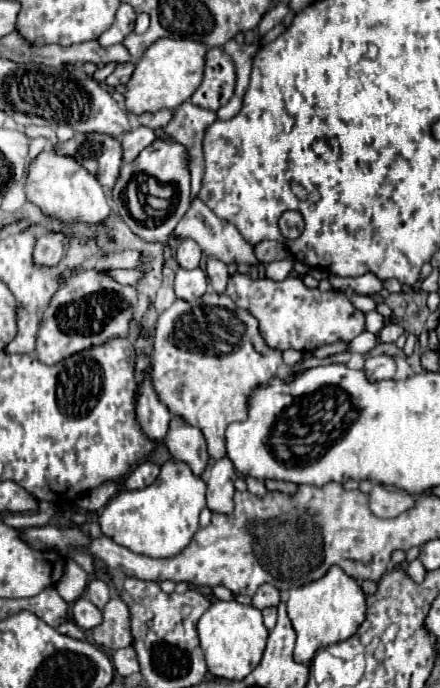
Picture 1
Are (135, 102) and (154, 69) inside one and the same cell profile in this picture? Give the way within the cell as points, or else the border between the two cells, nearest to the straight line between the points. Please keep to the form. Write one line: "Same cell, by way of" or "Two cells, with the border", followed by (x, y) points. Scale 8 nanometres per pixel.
Same cell, by way of (146, 88)

